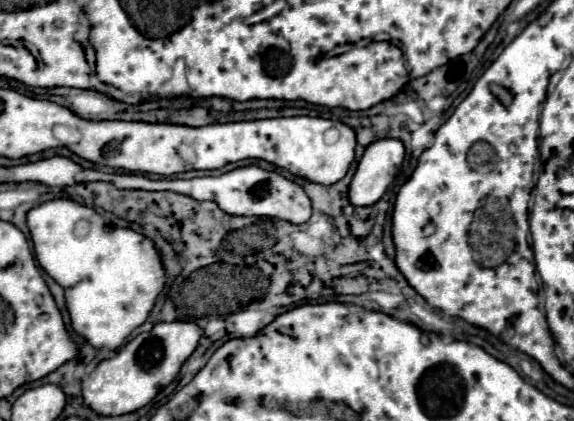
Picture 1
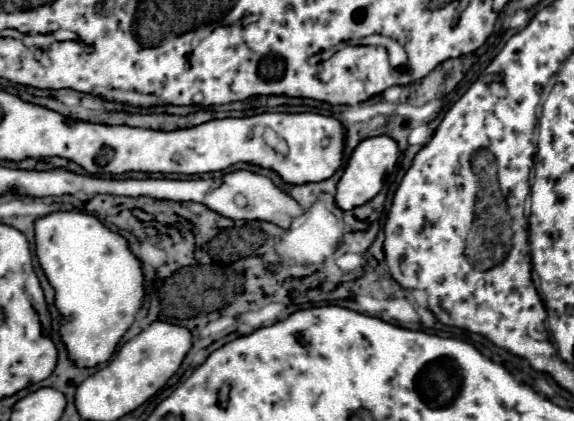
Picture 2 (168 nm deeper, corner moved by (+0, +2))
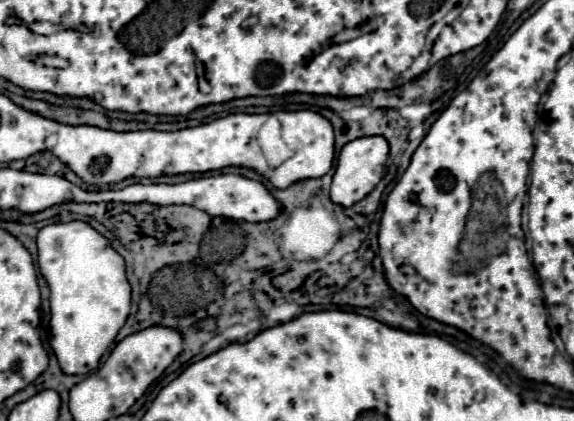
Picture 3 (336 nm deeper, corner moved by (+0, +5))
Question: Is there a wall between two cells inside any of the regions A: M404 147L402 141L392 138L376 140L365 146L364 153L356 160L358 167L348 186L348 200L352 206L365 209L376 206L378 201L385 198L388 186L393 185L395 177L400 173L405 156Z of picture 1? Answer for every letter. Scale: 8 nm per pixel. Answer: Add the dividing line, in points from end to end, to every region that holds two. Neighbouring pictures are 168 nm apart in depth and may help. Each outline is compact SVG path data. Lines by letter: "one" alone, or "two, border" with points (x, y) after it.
A: one

